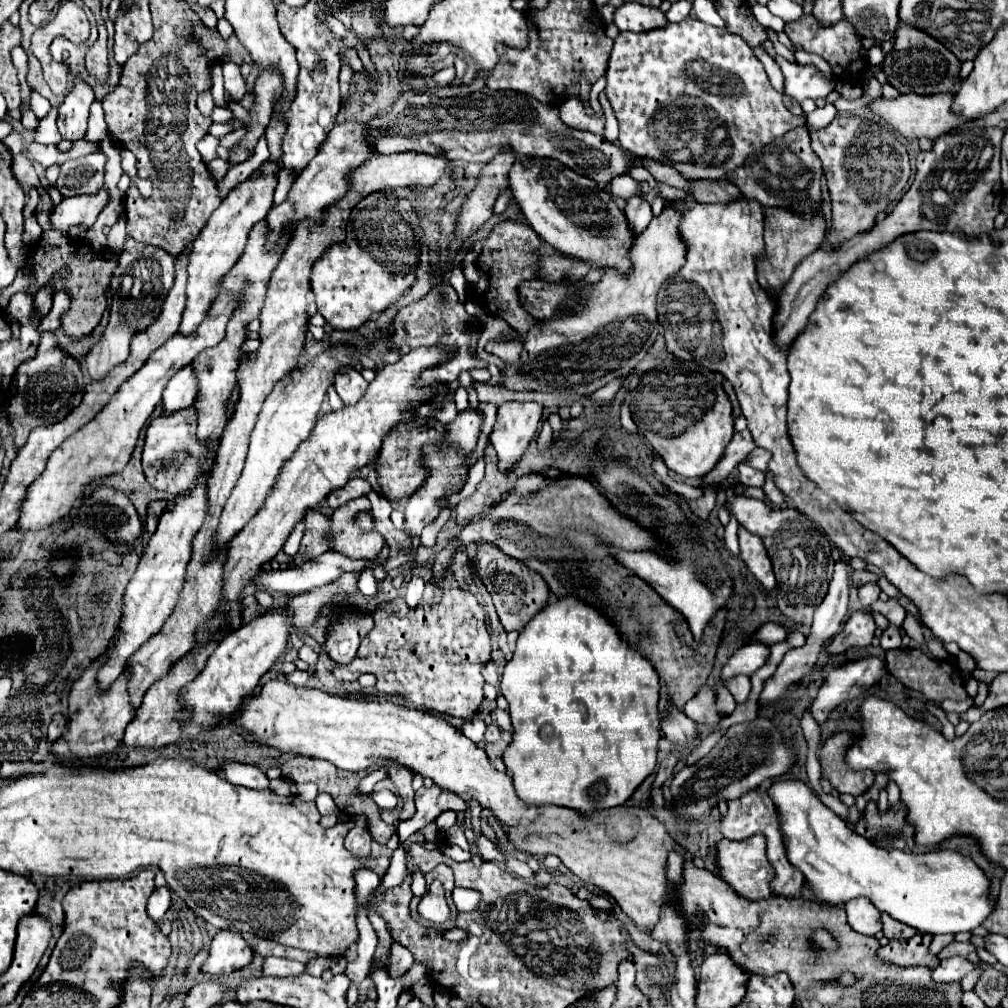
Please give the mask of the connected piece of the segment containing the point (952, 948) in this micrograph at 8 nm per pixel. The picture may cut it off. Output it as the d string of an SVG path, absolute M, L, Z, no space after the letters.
M952 941L948 947L944 947L940 953L938 953L938 959L946 959L946 957L954 957L954 955L960 955L964 959L970 959L970 961L978 961L976 957L976 947L972 943L956 943Z

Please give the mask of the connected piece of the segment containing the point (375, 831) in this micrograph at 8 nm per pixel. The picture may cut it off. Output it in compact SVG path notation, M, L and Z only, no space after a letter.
M304 757L304 783L312 781L318 785L318 791L324 791L328 795L332 795L334 803L338 805L338 809L346 815L366 815L369 822L369 832L374 841L381 845L386 844L386 840L396 832L396 827L393 825L386 825L382 819L380 819L380 807L376 805L372 793L362 793L360 791L360 781L368 775L368 771L344 771L344 769L338 769L338 767L332 767L330 763L324 763L324 761L316 761L316 759L308 759Z

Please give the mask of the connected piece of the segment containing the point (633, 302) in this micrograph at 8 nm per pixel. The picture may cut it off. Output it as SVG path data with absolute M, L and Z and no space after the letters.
M688 199L678 201L676 209L666 205L664 211L650 221L646 231L634 239L628 253L632 269L628 273L608 269L594 285L588 299L576 307L576 315L560 321L542 321L538 327L532 327L522 337L524 351L520 361L516 365L506 365L500 385L514 391L532 389L590 395L612 379L626 377L634 371L658 335L658 289L686 263L686 243L680 235L686 209Z

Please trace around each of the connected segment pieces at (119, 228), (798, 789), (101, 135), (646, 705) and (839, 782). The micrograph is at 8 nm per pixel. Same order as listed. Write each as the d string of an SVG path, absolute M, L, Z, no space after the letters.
M120 215L116 225L108 233L108 247L122 247L124 241L126 241L126 225L124 225L124 217Z
M784 779L772 783L768 789L770 799L776 805L778 817L780 817L780 831L784 835L786 855L788 861L802 871L806 885L814 893L818 903L826 903L832 907L844 907L850 899L856 897L868 897L872 903L894 917L900 923L906 923L920 933L960 933L960 931L972 931L978 927L992 911L994 903L986 899L990 881L982 873L982 869L970 859L956 851L930 851L924 855L912 855L904 853L900 849L880 849L874 843L870 843L866 837L852 831L832 809L828 809L820 797L800 779Z
M94 101L92 107L90 107L90 125L88 125L88 131L86 131L86 141L100 143L106 137L108 137L108 129L106 129L102 105L100 105L100 101Z
M574 595L548 601L522 629L514 657L502 673L502 695L510 703L514 739L504 753L516 793L526 803L550 803L582 813L622 805L654 771L660 741L660 677L636 649L618 633L616 625L598 609Z
M834 733L828 739L824 739L820 747L820 765L822 765L822 777L830 781L830 785L840 793L850 793L854 797L862 795L874 781L874 775L870 771L848 771L848 765L844 763L844 755L848 745L854 741L852 733Z

